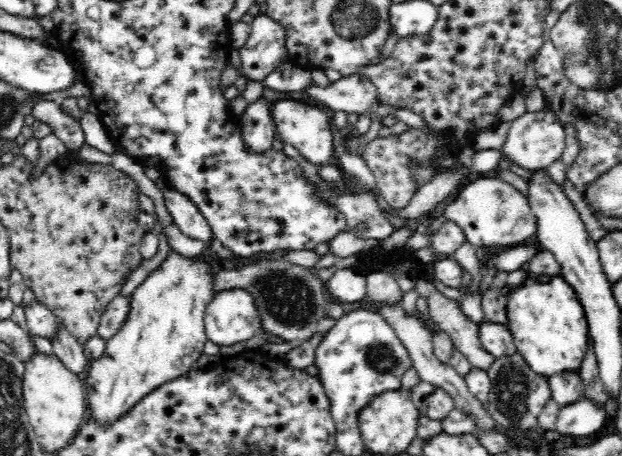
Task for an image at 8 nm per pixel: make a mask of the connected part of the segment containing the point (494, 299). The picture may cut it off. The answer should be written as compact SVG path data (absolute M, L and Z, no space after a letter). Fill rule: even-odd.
M499 272L482 293L481 308L485 319L497 324L507 324L507 296L501 292L507 287L507 274Z

